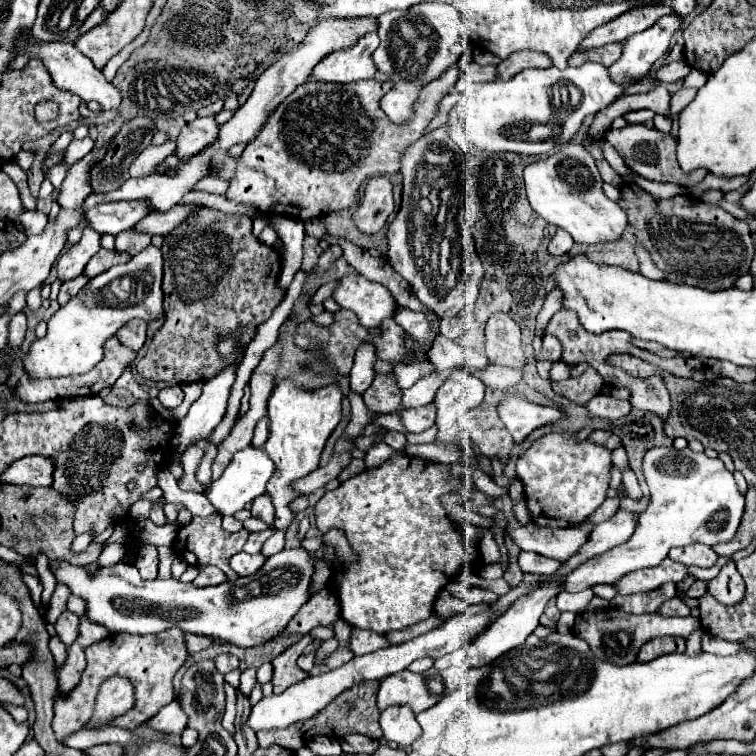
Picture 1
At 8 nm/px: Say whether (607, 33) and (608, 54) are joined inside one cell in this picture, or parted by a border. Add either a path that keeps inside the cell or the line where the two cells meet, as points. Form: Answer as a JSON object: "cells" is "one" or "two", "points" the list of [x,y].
{"cells":"two","points":[[578,52],[590,51],[594,48],[601,48],[602,46],[607,46],[608,44],[622,43]]}

